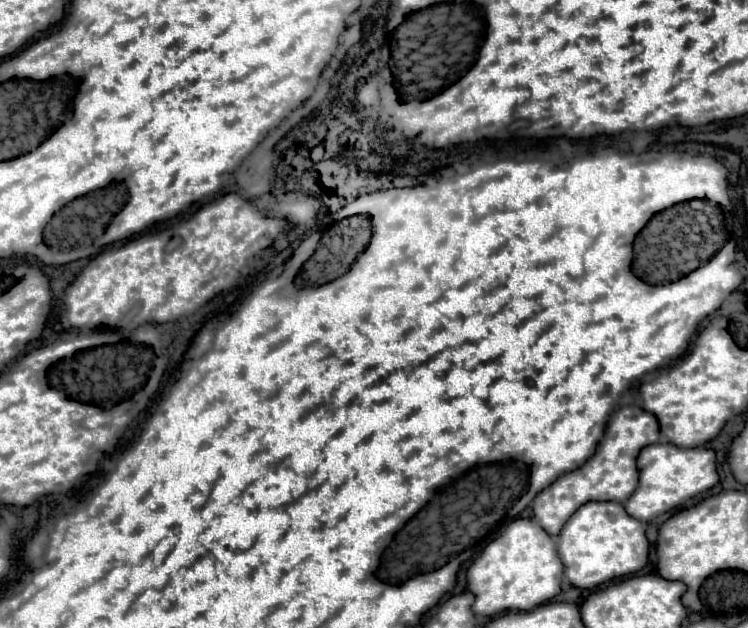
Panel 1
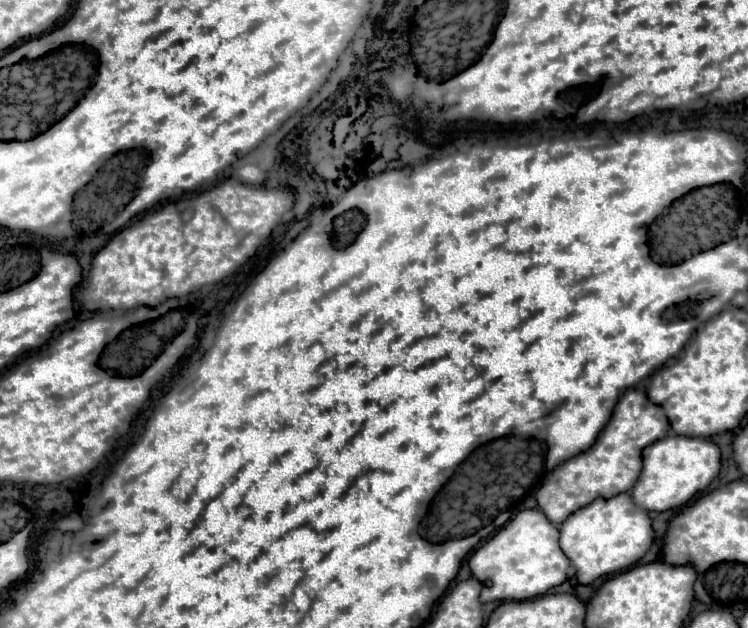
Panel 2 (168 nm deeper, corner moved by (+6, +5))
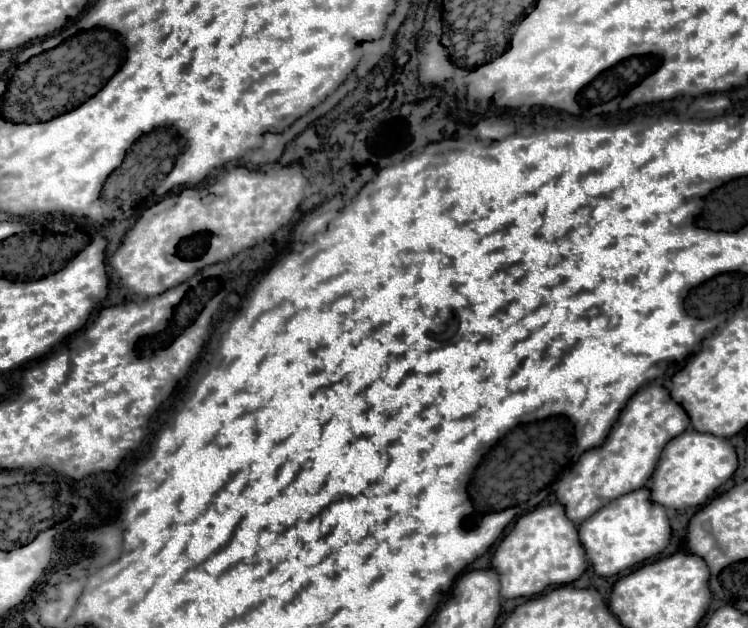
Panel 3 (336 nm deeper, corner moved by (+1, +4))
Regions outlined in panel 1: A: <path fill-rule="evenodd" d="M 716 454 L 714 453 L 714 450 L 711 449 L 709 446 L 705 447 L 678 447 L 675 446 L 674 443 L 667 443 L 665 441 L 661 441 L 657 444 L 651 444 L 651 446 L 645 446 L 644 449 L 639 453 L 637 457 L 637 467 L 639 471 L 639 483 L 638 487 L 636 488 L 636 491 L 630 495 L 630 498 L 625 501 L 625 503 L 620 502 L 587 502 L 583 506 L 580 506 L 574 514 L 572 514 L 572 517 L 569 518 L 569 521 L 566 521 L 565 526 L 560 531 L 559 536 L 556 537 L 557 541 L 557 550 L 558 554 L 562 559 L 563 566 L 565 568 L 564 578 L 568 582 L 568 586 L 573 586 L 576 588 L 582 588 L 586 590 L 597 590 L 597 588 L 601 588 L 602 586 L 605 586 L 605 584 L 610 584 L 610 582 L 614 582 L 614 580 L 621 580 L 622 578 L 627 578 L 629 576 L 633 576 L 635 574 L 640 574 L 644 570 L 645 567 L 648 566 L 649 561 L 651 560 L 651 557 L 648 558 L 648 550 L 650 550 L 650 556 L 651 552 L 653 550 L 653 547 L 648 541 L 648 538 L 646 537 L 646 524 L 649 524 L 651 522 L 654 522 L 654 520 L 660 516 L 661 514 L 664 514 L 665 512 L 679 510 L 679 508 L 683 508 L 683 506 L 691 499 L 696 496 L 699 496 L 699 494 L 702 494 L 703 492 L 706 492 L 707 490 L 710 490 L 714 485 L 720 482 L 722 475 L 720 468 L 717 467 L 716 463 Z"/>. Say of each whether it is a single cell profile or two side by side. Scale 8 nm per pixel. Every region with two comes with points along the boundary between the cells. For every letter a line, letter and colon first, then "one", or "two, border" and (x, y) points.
A: two, border (623, 503), (622, 505), (630, 515), (640, 519), (645, 524)

